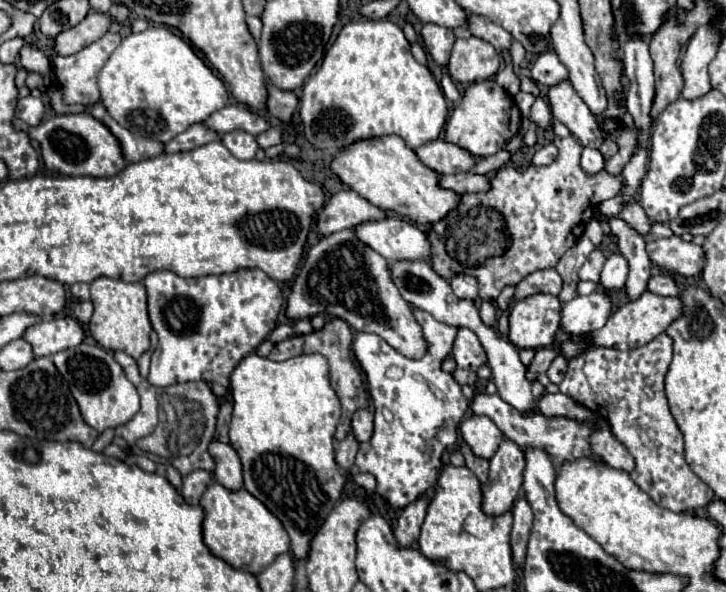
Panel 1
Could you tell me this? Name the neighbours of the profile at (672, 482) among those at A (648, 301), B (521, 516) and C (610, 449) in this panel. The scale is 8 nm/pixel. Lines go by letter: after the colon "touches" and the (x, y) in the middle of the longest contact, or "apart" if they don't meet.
A: touches (620, 348)
B: apart
C: touches (619, 442)

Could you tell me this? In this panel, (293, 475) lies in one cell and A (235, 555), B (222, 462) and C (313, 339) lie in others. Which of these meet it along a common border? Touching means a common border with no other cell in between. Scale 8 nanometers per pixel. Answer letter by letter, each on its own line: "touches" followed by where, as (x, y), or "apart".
A: touches (272, 513)
B: touches (239, 460)
C: touches (328, 377)

